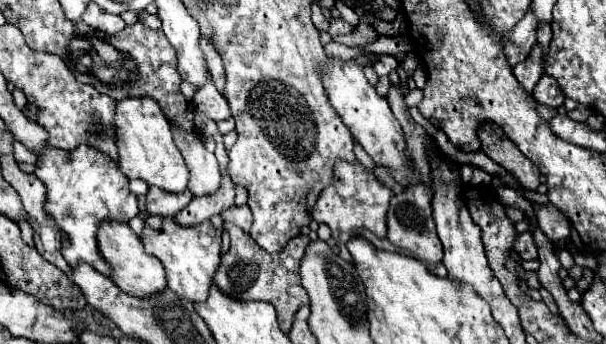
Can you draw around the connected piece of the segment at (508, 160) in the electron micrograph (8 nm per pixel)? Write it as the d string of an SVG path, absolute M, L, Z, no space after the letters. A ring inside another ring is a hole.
M484 121L478 127L478 139L482 143L480 149L492 161L496 161L512 177L516 177L524 189L536 191L536 187L540 185L538 183L538 177L540 177L538 167L528 157L522 155L522 151L506 137L506 133L496 123Z

